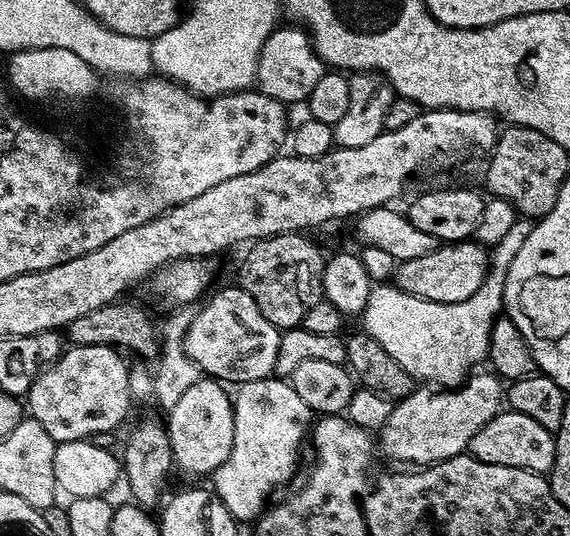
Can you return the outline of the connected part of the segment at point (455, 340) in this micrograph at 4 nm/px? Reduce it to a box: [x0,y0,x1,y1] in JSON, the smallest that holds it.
[362,218,533,389]

